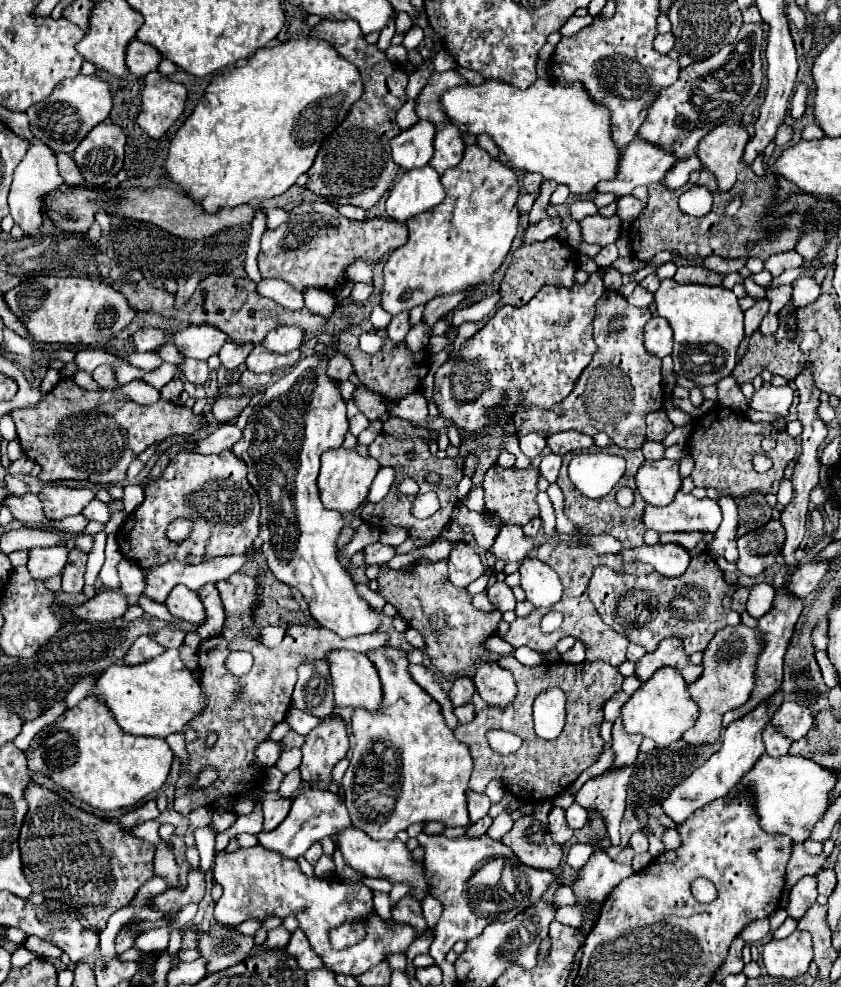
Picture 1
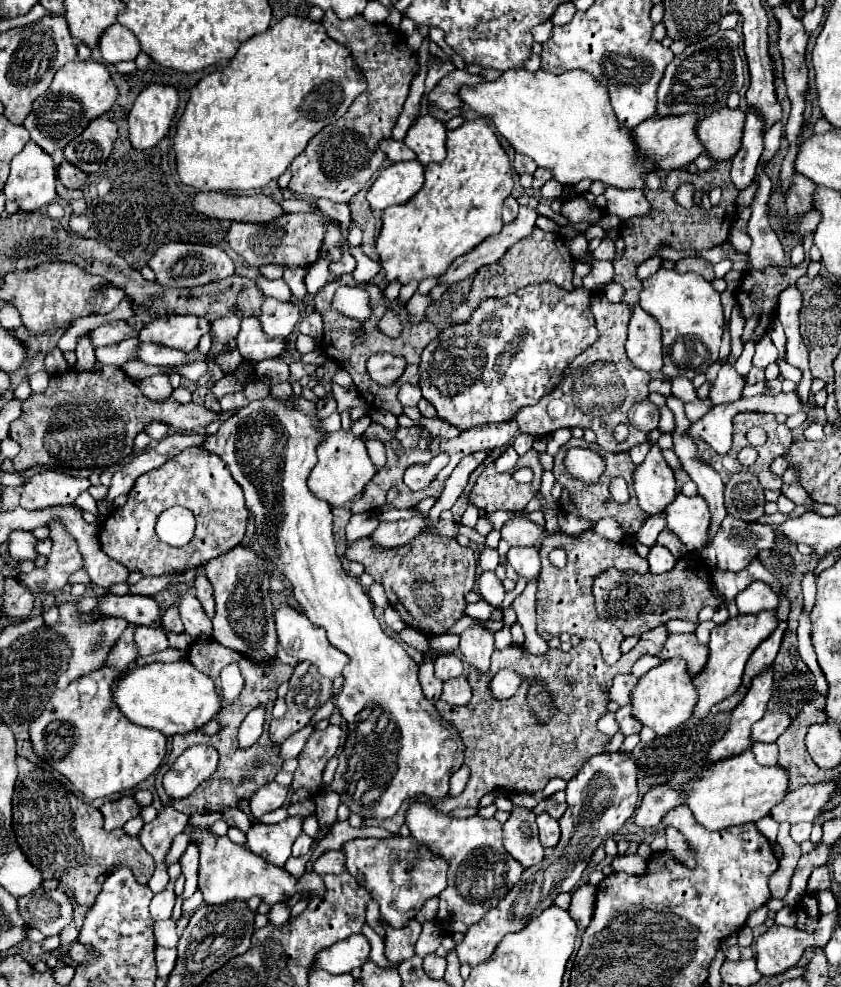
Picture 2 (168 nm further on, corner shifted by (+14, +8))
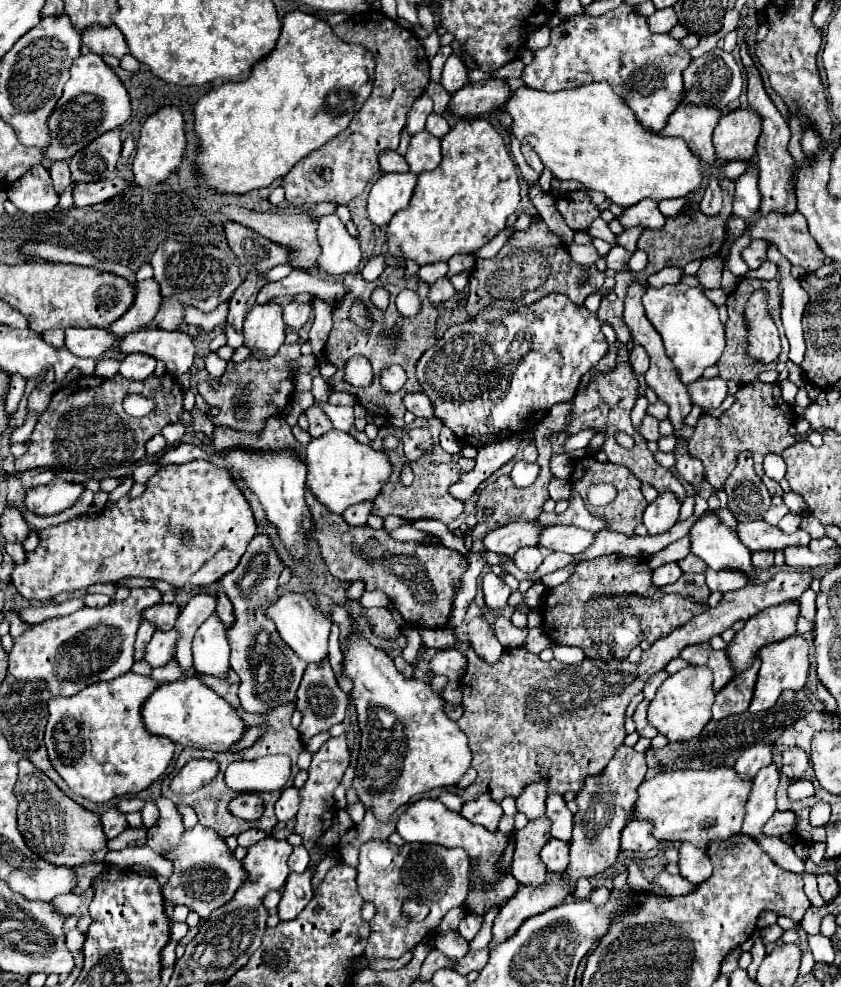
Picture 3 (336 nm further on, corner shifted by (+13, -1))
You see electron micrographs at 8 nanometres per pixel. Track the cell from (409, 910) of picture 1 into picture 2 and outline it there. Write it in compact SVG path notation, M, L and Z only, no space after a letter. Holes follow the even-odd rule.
M410 919L402 929L390 929L390 925L384 925L386 929L386 957L392 963L406 961L414 955L414 943L422 931L420 923L416 919Z

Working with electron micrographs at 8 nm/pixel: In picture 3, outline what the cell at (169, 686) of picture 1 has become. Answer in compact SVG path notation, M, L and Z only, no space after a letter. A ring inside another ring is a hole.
M183 678L159 686L143 704L143 722L151 734L167 736L177 744L211 752L229 752L245 732L245 722L239 710L199 678Z

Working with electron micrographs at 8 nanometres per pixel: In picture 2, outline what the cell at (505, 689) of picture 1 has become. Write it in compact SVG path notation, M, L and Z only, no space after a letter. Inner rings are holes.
M474 625L460 635L460 655L476 671L488 673L492 651L494 651L494 637L480 625Z

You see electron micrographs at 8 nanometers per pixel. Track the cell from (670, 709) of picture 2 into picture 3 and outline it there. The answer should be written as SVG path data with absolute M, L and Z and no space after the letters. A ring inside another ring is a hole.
M687 666L677 674L671 674L657 690L655 700L649 706L649 722L669 738L669 742L691 740L701 734L711 720L711 706L715 700L711 670L705 666Z

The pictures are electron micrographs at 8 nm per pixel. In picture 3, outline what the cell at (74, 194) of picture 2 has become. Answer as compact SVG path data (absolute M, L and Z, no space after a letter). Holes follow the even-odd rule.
M61 160L61 162L53 162L51 168L51 178L53 178L53 186L55 186L55 192L61 194L65 190L65 186L69 186L73 180L71 180L71 172L69 172L69 162L67 160Z

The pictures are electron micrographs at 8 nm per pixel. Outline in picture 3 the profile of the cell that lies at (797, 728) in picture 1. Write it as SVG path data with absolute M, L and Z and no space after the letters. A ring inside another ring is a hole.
M755 744L747 750L743 750L743 754L739 756L737 764L733 766L733 770L737 774L741 774L743 780L753 780L755 774L763 768L771 764L771 746L767 744Z

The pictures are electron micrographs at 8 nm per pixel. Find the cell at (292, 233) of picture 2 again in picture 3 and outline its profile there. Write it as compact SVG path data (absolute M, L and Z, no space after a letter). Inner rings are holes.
M225 222L223 228L225 228L229 248L247 270L265 272L289 260L289 254L285 248L269 242L267 238L259 236L247 226L241 226L237 222Z

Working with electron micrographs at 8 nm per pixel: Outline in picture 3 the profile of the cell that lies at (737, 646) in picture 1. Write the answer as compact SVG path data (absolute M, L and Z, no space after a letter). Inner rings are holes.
M787 600L749 618L745 628L739 630L733 642L727 646L727 654L735 670L741 672L751 666L759 648L793 636L797 632L799 612L799 600Z

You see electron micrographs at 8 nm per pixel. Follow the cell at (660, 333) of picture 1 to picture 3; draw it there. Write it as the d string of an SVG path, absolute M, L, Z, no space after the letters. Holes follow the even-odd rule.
M635 346L629 354L629 362L631 362L631 368L635 374L645 374L647 368L649 368L649 358L647 358L647 352L641 348L641 346Z

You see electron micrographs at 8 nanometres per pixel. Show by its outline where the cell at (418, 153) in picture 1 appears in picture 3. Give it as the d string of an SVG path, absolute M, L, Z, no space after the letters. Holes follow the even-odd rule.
M385 150L383 154L379 154L379 166L383 172L407 172L409 170L405 158L393 150Z

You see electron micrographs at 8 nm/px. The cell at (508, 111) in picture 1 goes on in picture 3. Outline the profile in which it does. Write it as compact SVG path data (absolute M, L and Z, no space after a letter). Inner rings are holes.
M609 82L587 84L575 90L561 90L553 94L523 86L513 92L501 110L511 114L513 134L539 154L541 162L553 172L557 180L577 180L587 190L599 190L623 208L635 206L645 198L653 198L655 202L683 198L691 192L697 192L703 184L705 168L693 150L683 140L671 136L665 138L637 122L633 110L627 106L627 102L623 102L623 98L619 98L619 94L615 94Z

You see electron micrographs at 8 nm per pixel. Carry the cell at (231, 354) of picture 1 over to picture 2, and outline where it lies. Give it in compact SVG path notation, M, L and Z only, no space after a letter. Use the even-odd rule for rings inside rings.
M226 315L224 319L212 323L212 339L214 343L220 343L220 345L228 345L228 341L236 339L238 331L240 331L238 315Z

